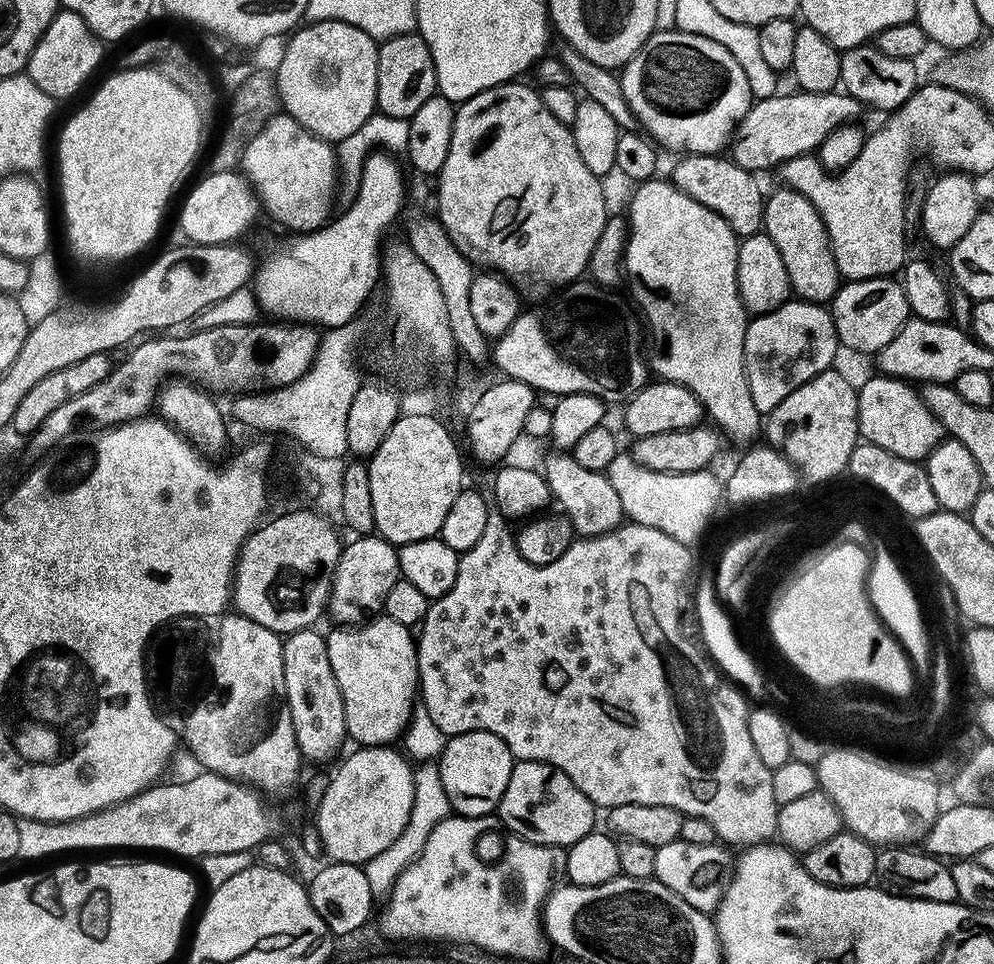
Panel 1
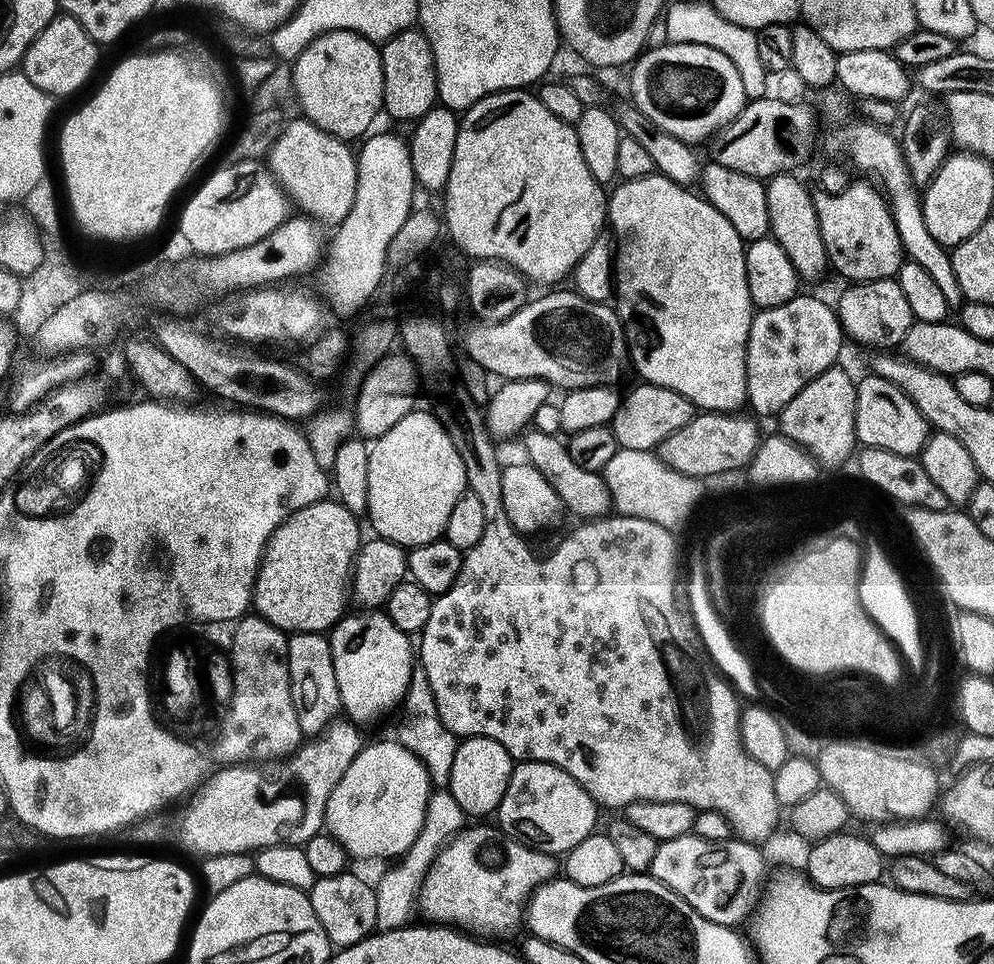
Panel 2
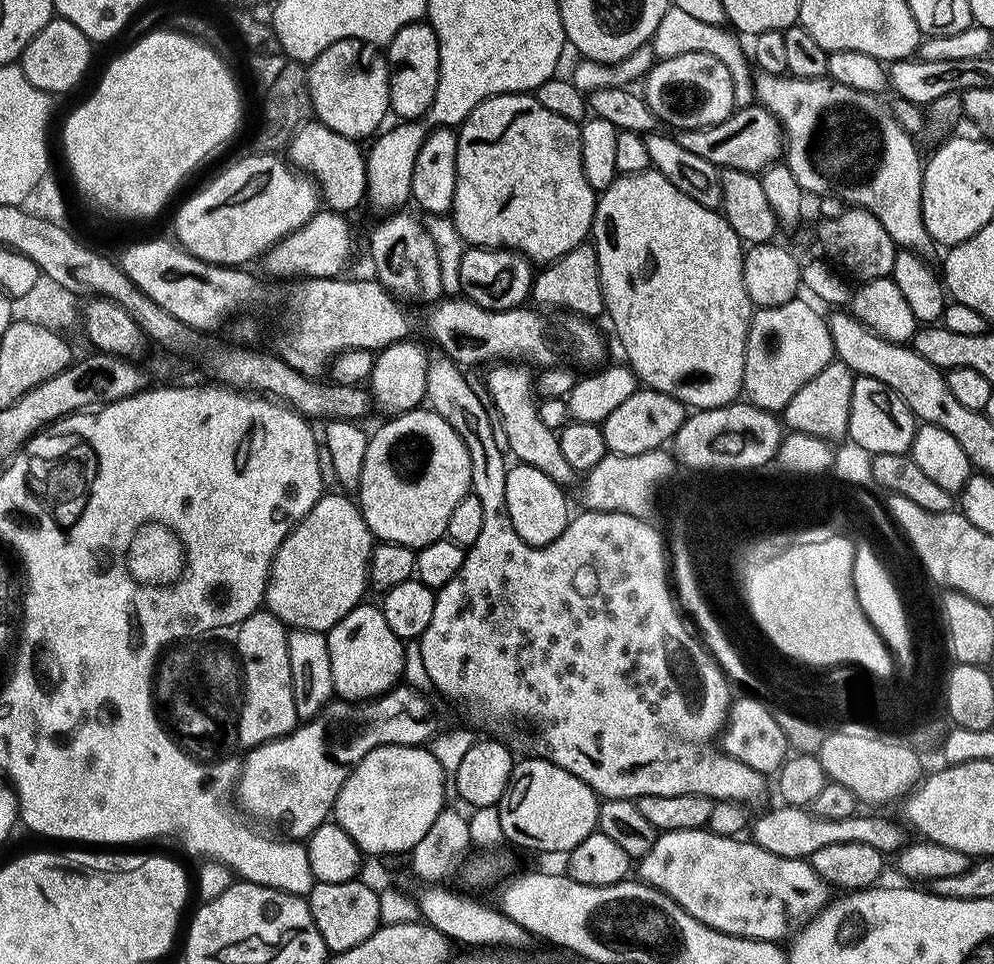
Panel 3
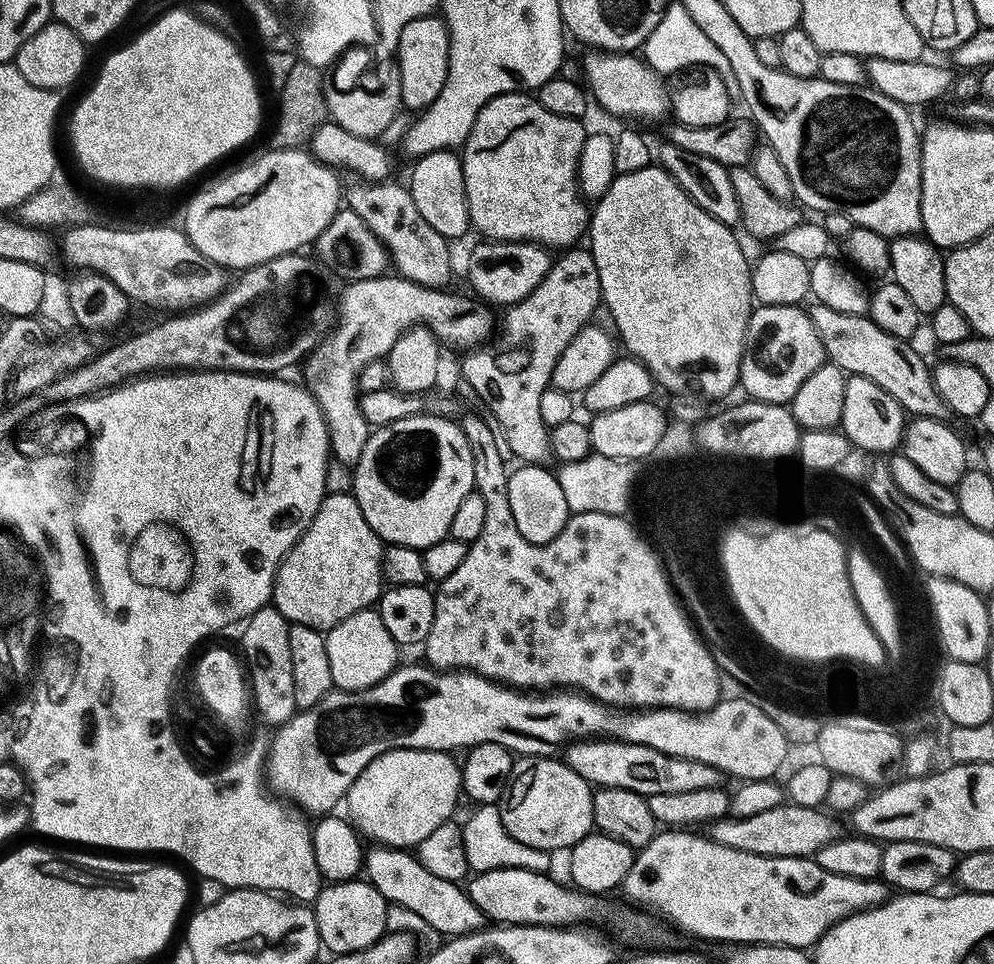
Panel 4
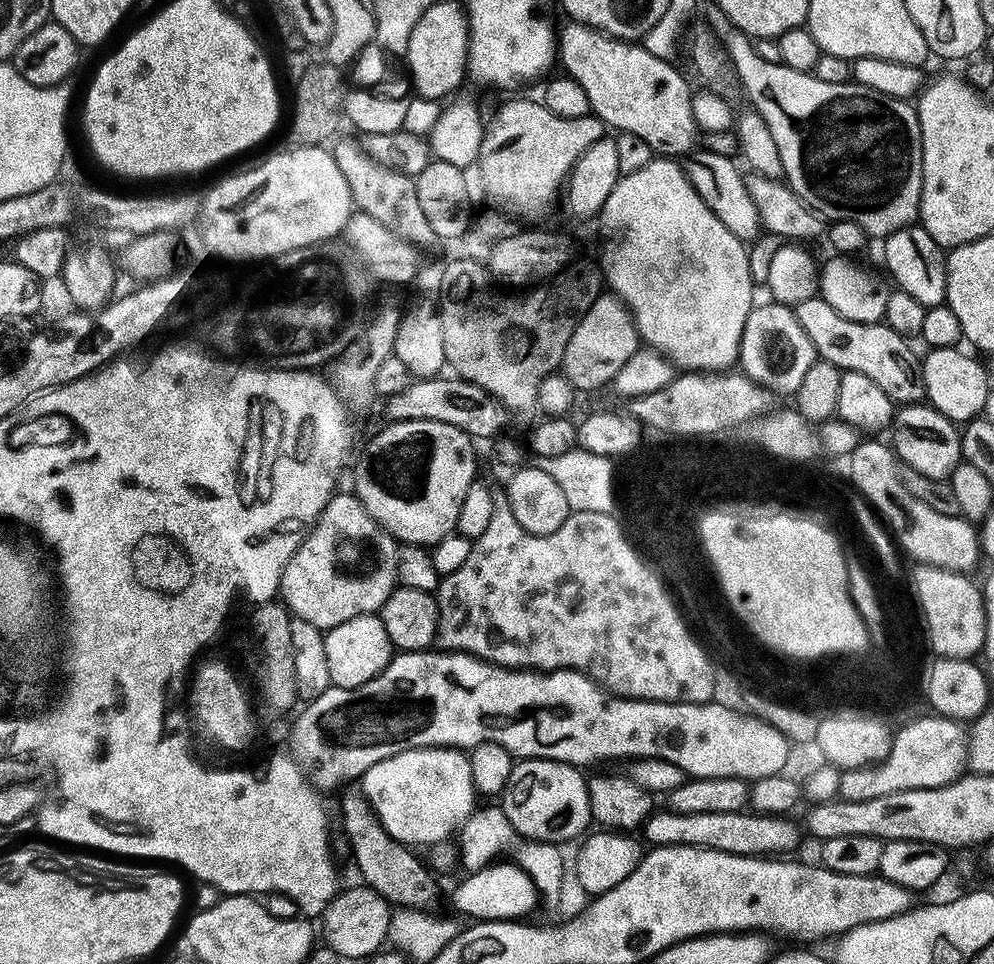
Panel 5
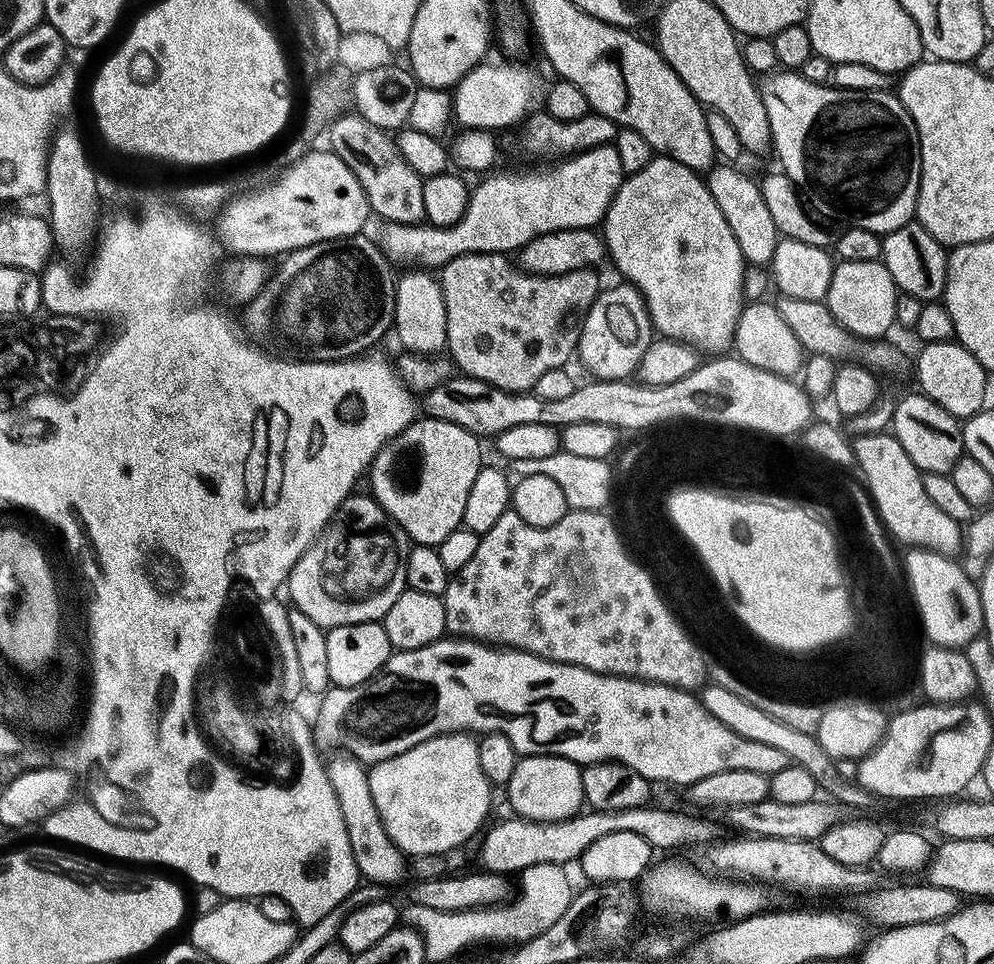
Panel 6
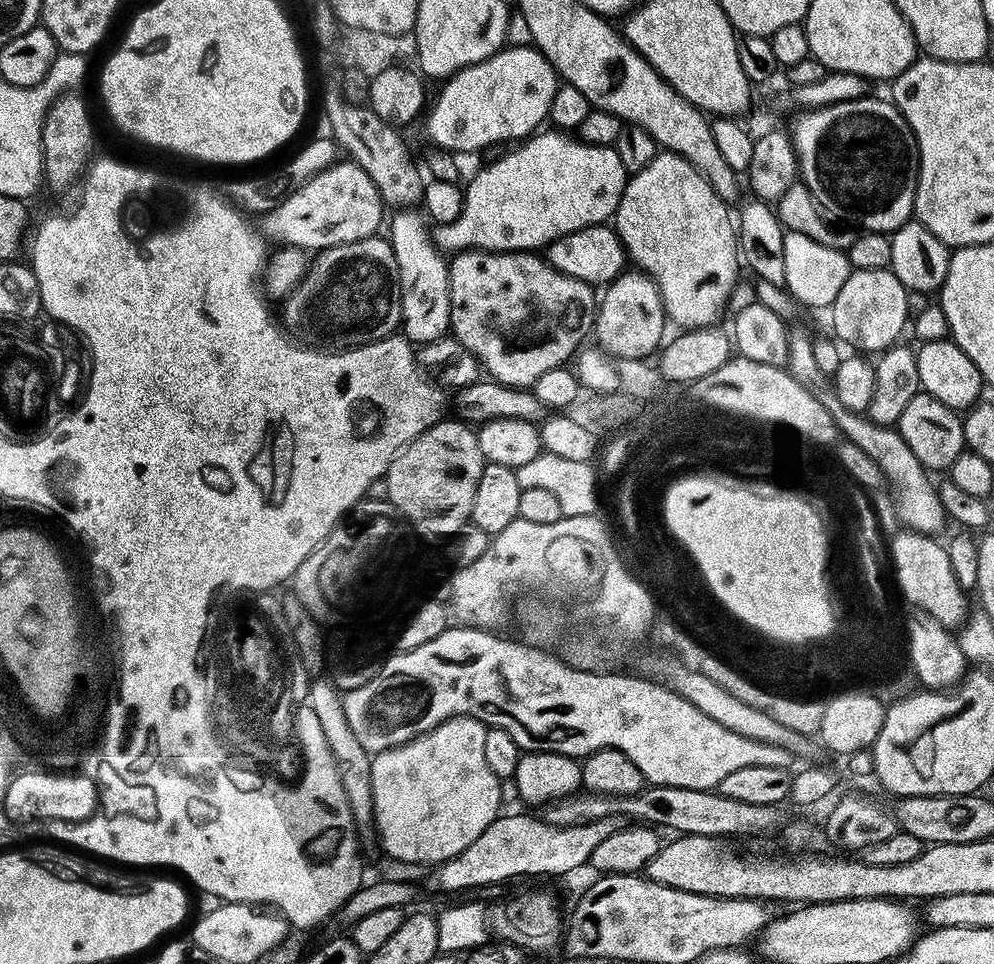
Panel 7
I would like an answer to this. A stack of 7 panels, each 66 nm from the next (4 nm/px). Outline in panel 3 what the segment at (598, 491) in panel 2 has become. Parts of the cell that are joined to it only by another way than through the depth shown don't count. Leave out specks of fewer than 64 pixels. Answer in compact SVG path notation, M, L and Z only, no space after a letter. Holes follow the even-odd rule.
M500 362L489 367L487 372L487 399L498 417L498 428L507 451L511 455L513 452L519 463L534 466L534 470L542 470L542 474L546 474L546 478L550 478L556 484L568 486L572 479L577 479L578 474L562 454L558 433L550 430L550 426L542 426L540 409L534 399L533 369L520 362Z

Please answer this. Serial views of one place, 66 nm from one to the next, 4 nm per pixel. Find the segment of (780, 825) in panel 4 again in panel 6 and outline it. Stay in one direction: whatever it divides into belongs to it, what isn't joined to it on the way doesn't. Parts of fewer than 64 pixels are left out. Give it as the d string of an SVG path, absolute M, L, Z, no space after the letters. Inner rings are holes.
M655 806L618 812L588 810L554 824L539 824L537 820L511 819L494 825L492 829L489 827L483 833L485 836L480 844L479 864L483 871L519 874L528 866L539 863L563 865L571 860L579 860L586 846L598 842L598 838L606 838L606 834L619 832L638 834L638 838L646 838L646 842L650 842L653 850L660 851L661 848L664 854L675 853L672 852L675 848L693 848L694 850L699 846L707 846L717 839L716 828L710 821L703 820L700 816L670 812L666 808L655 808Z

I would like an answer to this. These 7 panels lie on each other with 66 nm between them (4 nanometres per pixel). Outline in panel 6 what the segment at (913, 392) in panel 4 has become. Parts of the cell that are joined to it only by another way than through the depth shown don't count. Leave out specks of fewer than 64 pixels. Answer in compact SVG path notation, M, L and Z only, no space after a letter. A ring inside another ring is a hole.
M781 295L779 299L780 301L776 300L774 304L776 310L783 322L786 322L786 326L793 331L794 337L801 344L805 353L813 356L829 356L831 360L837 362L852 362L857 360L876 374L885 372L888 376L904 376L907 372L911 373L913 371L913 361L910 359L910 356L908 360L907 354L902 349L895 348L892 344L884 344L886 342L883 339L857 339L832 316L824 300L803 300L802 298L790 298L786 295Z

